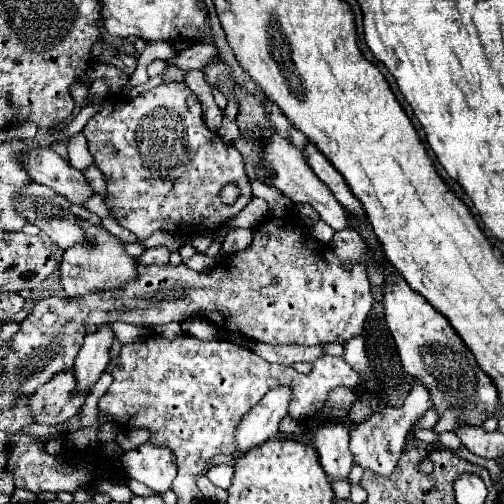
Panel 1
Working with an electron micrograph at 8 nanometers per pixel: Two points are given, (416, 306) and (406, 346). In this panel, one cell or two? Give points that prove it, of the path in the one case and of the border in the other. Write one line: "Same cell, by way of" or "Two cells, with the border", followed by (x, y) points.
Same cell, by way of (413, 328)

